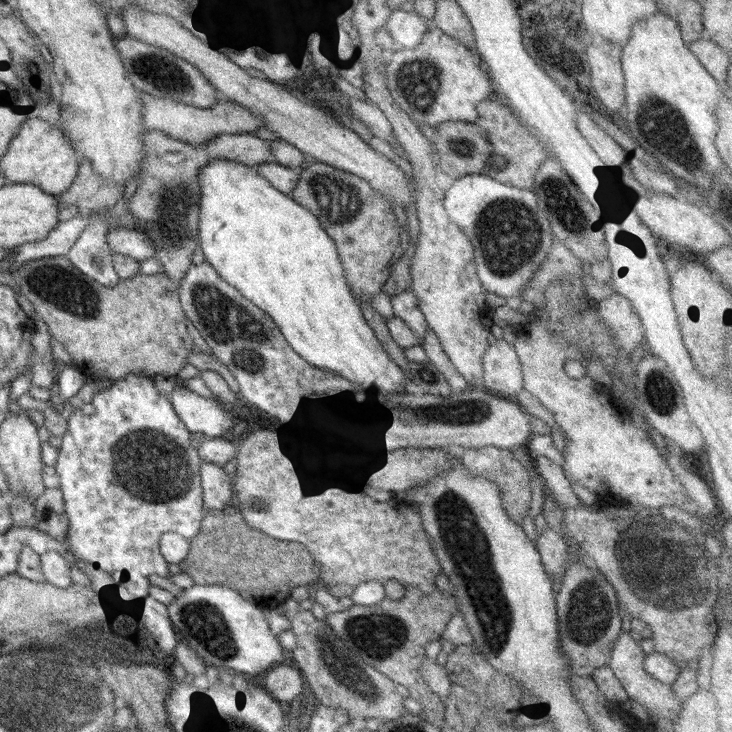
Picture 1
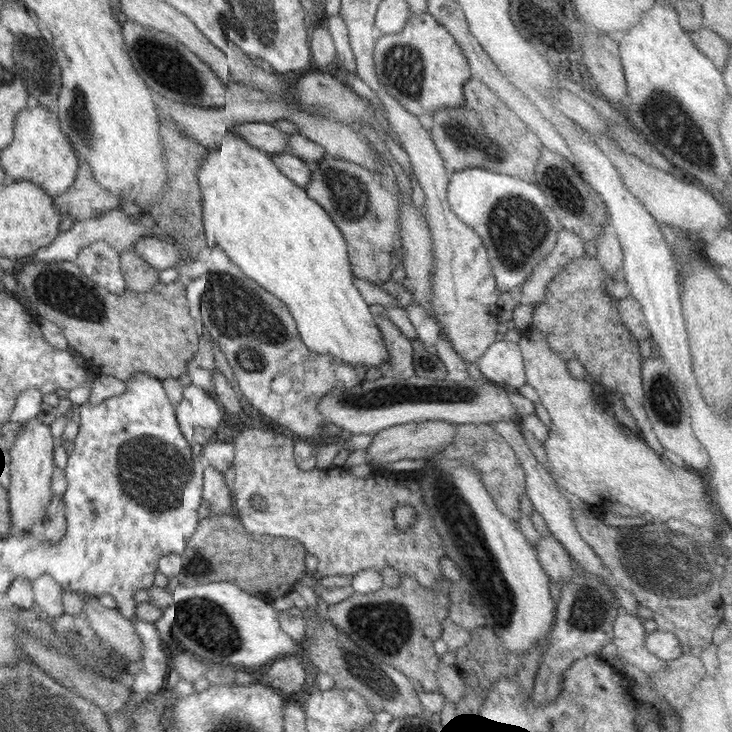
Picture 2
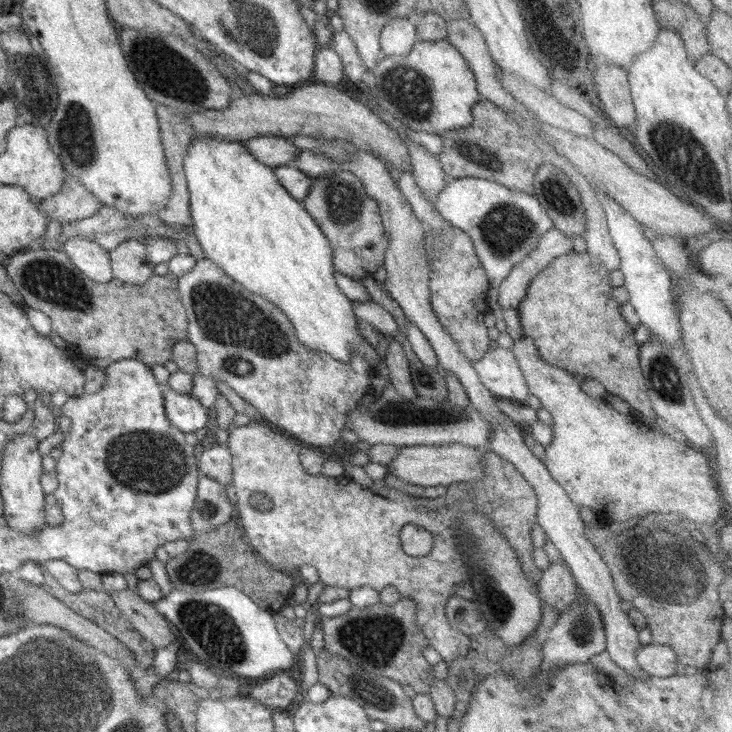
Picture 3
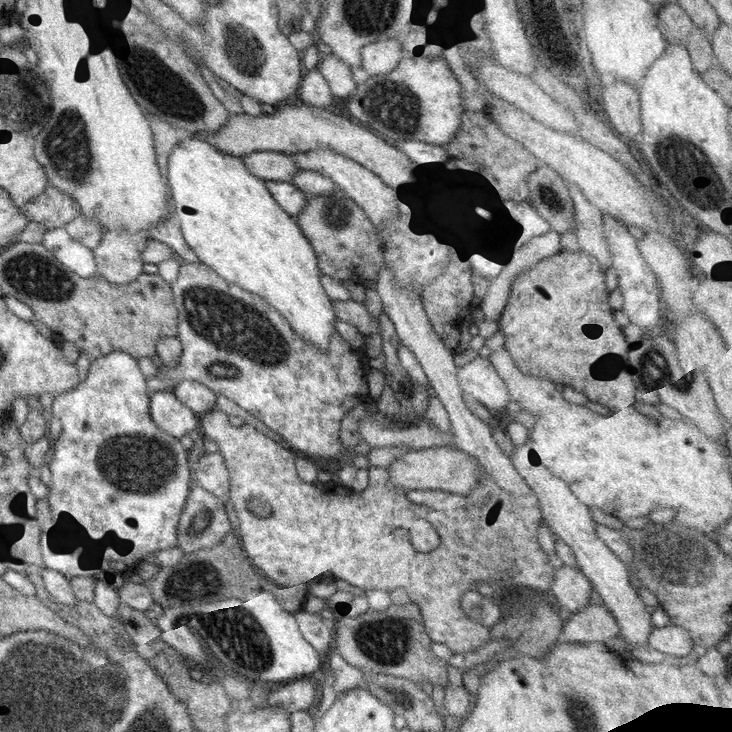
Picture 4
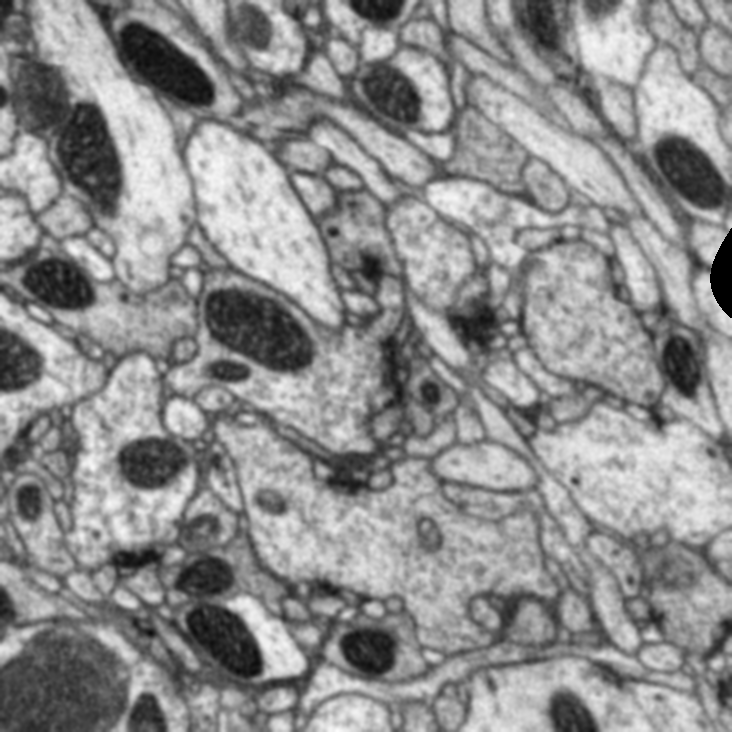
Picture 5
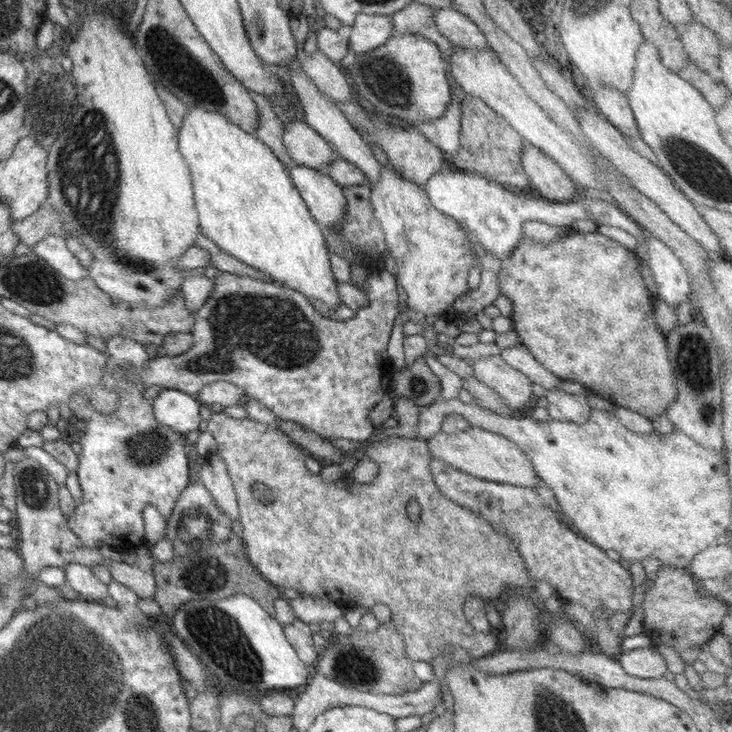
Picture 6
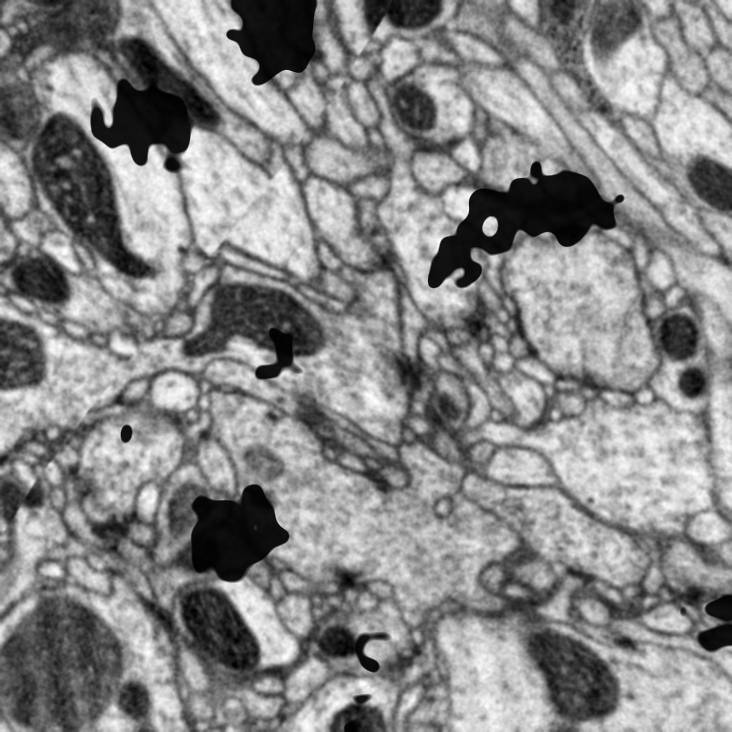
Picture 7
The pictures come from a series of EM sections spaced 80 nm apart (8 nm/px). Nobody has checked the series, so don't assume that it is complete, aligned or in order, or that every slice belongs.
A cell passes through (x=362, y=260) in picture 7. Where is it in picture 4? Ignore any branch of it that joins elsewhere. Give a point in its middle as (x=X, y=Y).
(x=290, y=198)

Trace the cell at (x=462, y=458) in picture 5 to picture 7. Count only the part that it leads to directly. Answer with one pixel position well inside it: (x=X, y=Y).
(x=520, y=468)

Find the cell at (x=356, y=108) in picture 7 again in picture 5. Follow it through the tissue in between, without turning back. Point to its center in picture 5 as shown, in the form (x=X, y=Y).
(x=318, y=74)

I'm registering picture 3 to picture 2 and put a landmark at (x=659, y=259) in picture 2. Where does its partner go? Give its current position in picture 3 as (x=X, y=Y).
(x=651, y=268)

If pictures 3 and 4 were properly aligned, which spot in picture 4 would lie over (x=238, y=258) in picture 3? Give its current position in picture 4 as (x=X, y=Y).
(x=227, y=262)

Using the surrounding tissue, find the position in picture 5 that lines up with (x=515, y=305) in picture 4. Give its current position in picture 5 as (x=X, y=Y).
(x=537, y=302)

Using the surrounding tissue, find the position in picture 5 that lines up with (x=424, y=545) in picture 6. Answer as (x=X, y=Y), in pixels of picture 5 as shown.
(x=438, y=550)

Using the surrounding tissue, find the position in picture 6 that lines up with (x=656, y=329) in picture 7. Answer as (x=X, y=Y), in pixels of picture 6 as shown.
(x=673, y=345)

